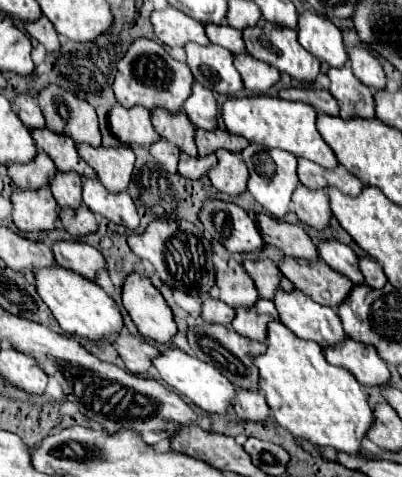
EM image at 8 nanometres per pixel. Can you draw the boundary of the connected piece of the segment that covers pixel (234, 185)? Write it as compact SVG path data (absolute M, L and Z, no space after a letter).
M220 149L216 153L216 157L218 157L218 165L208 171L208 177L210 177L212 185L218 191L228 193L232 197L242 195L248 189L246 163L238 155L232 155L232 153L224 151L224 149Z

